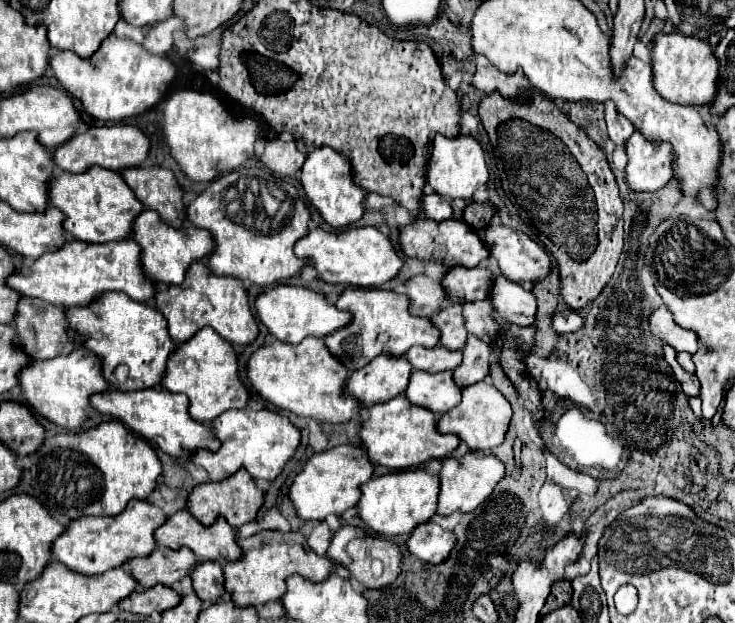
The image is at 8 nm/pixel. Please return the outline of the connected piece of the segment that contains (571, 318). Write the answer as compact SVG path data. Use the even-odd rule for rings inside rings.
M559 311L553 315L551 325L557 333L571 333L577 331L583 323L583 317L577 311Z

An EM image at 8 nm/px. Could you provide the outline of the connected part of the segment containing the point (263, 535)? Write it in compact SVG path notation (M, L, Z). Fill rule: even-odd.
M259 531L247 539L237 539L241 547L241 559L227 561L223 567L225 593L237 607L265 605L267 601L277 601L285 593L285 579L291 575L303 575L311 581L323 581L331 571L331 561L327 557L315 555L301 533L281 533L281 531Z

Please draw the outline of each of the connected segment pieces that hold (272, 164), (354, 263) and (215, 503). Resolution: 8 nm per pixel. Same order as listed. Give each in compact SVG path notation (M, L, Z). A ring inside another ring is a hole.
M271 139L265 145L265 151L259 155L259 161L269 167L273 173L285 177L285 175L295 175L303 163L305 163L305 153L297 149L295 141L281 141L281 139Z
M355 227L341 233L313 229L301 241L295 243L293 251L299 259L309 259L311 267L317 269L321 281L365 287L365 289L381 287L383 283L393 279L403 265L389 237L379 233L375 227Z
M237 471L229 479L223 479L217 483L201 483L201 485L193 487L193 491L187 497L187 511L195 519L199 519L199 523L203 523L205 527L213 525L217 521L217 517L225 517L231 527L239 527L247 521L253 521L257 515L257 509L261 505L263 505L263 491L259 491L255 487L255 483L247 471Z

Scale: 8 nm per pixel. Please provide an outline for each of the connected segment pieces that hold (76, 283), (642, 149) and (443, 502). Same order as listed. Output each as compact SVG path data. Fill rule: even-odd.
M69 239L57 251L35 259L31 267L23 263L7 277L7 285L25 297L37 297L61 307L87 305L107 291L123 291L135 301L151 299L155 293L155 283L141 271L139 247L133 243L133 239L113 243L85 243Z
M633 133L627 143L627 185L631 191L659 191L671 177L671 161L673 161L673 149L669 143L653 147L645 137L639 133Z
M463 455L461 459L447 457L441 461L439 471L439 501L437 501L437 513L439 515L451 515L453 511L467 513L473 511L479 503L483 503L491 491L495 489L495 483L505 475L503 463L493 455Z

